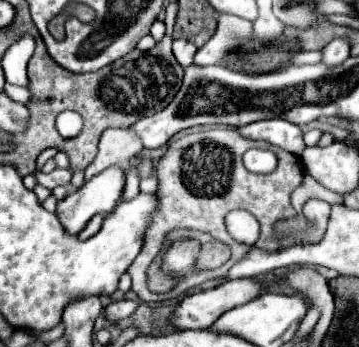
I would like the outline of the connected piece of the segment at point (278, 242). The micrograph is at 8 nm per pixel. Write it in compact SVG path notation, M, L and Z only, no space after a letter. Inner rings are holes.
M210 129L210 131L190 133L178 141L172 141L166 155L160 159L156 173L160 177L160 185L156 191L158 207L152 215L150 229L146 231L144 247L142 247L140 255L136 257L136 261L128 269L128 273L132 277L132 291L136 295L156 295L148 289L146 271L148 271L150 263L154 261L154 257L162 251L164 237L172 229L202 229L202 233L208 233L214 239L218 239L230 247L232 257L228 259L228 263L224 263L220 269L214 269L214 271L202 271L202 275L198 275L198 279L202 279L202 281L224 277L228 273L228 269L250 251L250 247L236 243L226 231L224 217L226 217L226 213L230 213L234 209L244 209L258 219L260 239L256 245L260 249L268 249L268 251L290 247L290 243L298 243L302 239L308 239L308 243L316 243L322 239L322 235L326 231L326 223L330 217L330 205L326 201L310 199L304 205L304 217L312 223L312 227L308 227L306 231L300 231L300 233L294 231L288 237L280 237L276 233L278 221L288 221L288 219L296 217L296 213L290 205L290 193L298 185L302 185L302 179L304 179L302 159L276 147L276 145L270 145L266 141L244 139L236 133L236 129ZM252 147L270 149L278 157L278 167L270 175L254 175L244 169L242 155Z

